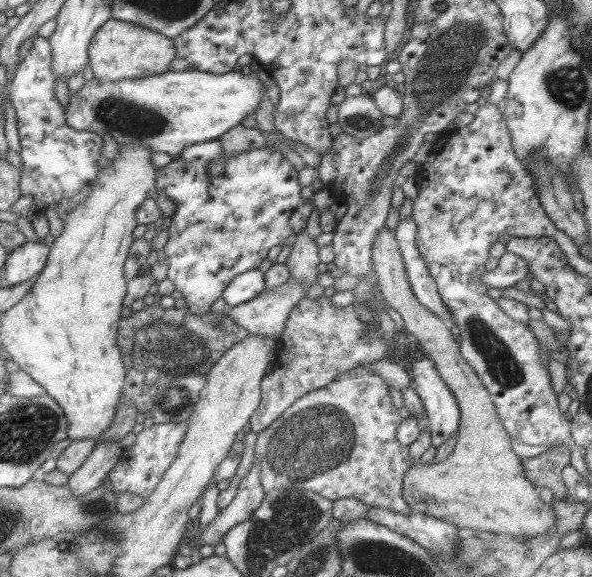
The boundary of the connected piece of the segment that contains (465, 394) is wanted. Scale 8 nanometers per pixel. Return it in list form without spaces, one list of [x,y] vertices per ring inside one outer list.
[[[383,226],[377,232],[373,244],[373,268],[378,277],[378,286],[386,303],[399,312],[405,324],[405,332],[415,340],[435,366],[437,373],[449,391],[455,396],[460,409],[460,426],[456,438],[456,448],[445,460],[435,464],[418,462],[405,472],[403,480],[403,499],[409,504],[413,512],[435,516],[465,530],[483,530],[503,536],[524,536],[535,538],[547,534],[555,526],[556,513],[552,504],[545,504],[540,498],[540,491],[525,477],[521,457],[512,448],[512,438],[506,432],[492,402],[491,394],[481,383],[473,368],[463,359],[460,353],[460,342],[451,333],[451,329],[441,320],[433,310],[421,304],[409,284],[405,262],[395,238],[395,231],[389,226]]]

